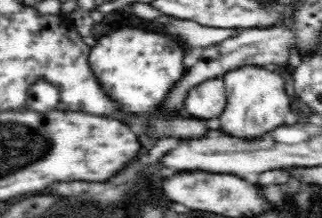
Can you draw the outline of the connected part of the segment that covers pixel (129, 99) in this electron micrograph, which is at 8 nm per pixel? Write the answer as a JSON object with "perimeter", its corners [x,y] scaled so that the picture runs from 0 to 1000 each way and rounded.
{"perimeter":[[[373,133],[317,170],[280,243],[286,317],[348,454],[391,482],[410,518],[466,518],[491,491],[516,427],[540,408],[540,372],[565,353],[578,234],[522,161],[447,133]]]}

